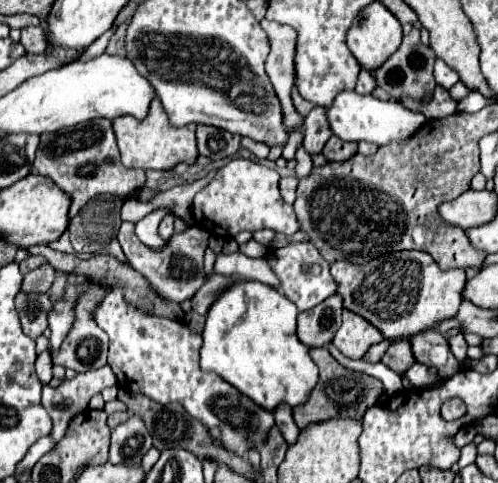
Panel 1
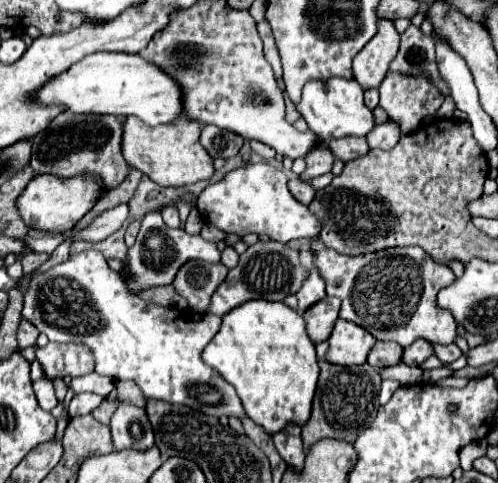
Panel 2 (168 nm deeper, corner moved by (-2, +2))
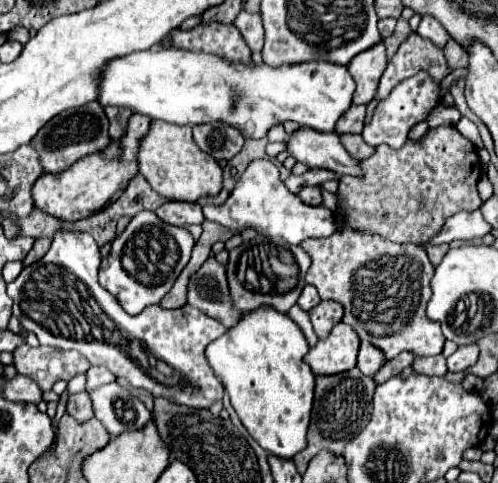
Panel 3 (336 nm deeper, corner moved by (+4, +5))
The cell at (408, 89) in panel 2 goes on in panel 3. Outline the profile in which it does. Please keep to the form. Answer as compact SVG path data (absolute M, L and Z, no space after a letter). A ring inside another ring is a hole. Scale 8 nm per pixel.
M416 32L410 34L410 38L406 38L400 48L396 50L396 54L388 60L388 66L380 78L380 86L378 86L378 98L386 98L386 94L402 80L406 80L406 76L414 76L420 70L430 72L430 76L436 82L442 82L442 78L446 74L452 72L452 68L448 66L442 50L432 44L430 40L424 40L422 36L418 36Z

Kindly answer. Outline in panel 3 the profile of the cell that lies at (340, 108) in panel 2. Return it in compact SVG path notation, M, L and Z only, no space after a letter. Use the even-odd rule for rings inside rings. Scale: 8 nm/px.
M168 48L168 50L144 50L134 52L130 56L116 58L102 68L100 74L100 96L98 102L102 106L126 106L132 112L150 116L154 120L164 120L170 124L208 124L208 122L226 122L242 132L244 138L260 140L268 134L270 128L276 124L284 124L288 120L298 122L302 128L312 128L318 132L334 132L334 126L352 104L354 94L354 80L348 74L346 66L312 60L300 62L296 66L266 66L254 62L230 62L216 54L200 54L182 48Z

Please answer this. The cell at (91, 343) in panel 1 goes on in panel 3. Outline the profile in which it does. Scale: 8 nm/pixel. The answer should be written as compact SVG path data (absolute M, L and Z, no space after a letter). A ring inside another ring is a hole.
M22 344L12 352L12 356L16 372L32 378L42 390L50 390L58 380L68 382L76 374L90 368L90 362L82 354L50 346L30 348Z

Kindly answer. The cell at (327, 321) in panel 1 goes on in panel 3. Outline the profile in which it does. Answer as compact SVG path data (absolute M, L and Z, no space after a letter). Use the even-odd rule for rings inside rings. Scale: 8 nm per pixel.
M322 300L318 306L314 306L314 310L308 312L310 320L314 324L314 332L318 338L326 338L330 334L330 330L342 320L344 316L344 308L342 304L334 302L334 300Z

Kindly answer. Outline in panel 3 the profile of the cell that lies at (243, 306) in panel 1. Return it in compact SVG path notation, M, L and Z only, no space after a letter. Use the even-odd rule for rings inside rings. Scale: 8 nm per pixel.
M270 306L258 312L248 312L234 328L230 328L224 336L214 340L206 348L210 366L220 376L224 388L228 390L230 402L240 422L268 454L274 454L278 458L294 458L294 454L306 448L306 432L314 400L314 374L310 366L304 362L306 352L308 342L298 324L284 314L270 310Z

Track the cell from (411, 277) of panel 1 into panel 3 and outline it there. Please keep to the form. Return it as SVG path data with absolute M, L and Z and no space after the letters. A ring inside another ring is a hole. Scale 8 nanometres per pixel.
M340 228L328 238L302 242L302 248L312 258L306 282L318 290L322 300L340 302L346 310L342 322L352 326L360 340L368 340L382 350L386 360L396 358L400 352L412 352L414 356L436 356L442 352L446 338L438 322L426 318L434 266L424 246L400 246L376 234Z

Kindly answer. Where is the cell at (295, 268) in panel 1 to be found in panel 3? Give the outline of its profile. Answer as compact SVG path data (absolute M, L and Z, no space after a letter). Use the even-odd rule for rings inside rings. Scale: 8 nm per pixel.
M306 284L304 290L302 290L302 294L300 294L300 298L298 298L298 306L300 306L304 312L308 312L308 310L312 310L318 302L320 302L318 292L316 292L312 286Z

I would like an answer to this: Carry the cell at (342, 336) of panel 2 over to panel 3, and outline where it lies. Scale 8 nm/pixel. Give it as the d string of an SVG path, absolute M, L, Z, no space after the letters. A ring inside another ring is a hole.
M340 322L338 326L332 328L328 338L318 340L318 344L308 350L304 360L310 364L316 376L348 372L356 366L358 346L360 338L354 334L354 330Z

